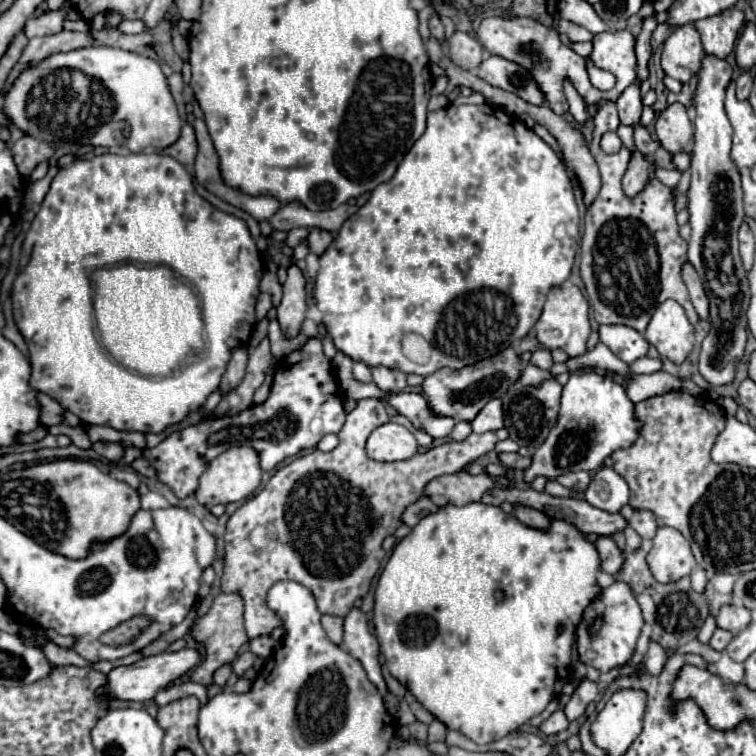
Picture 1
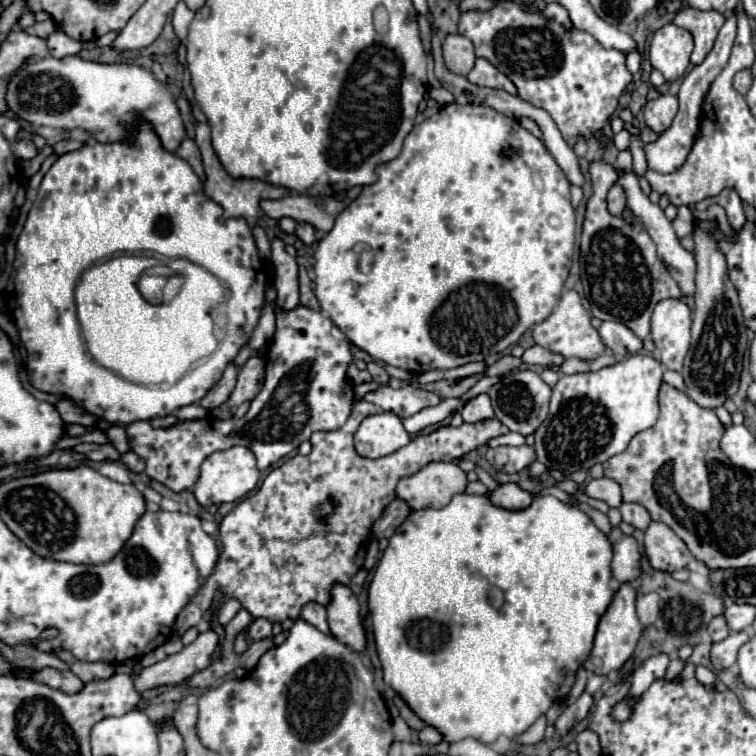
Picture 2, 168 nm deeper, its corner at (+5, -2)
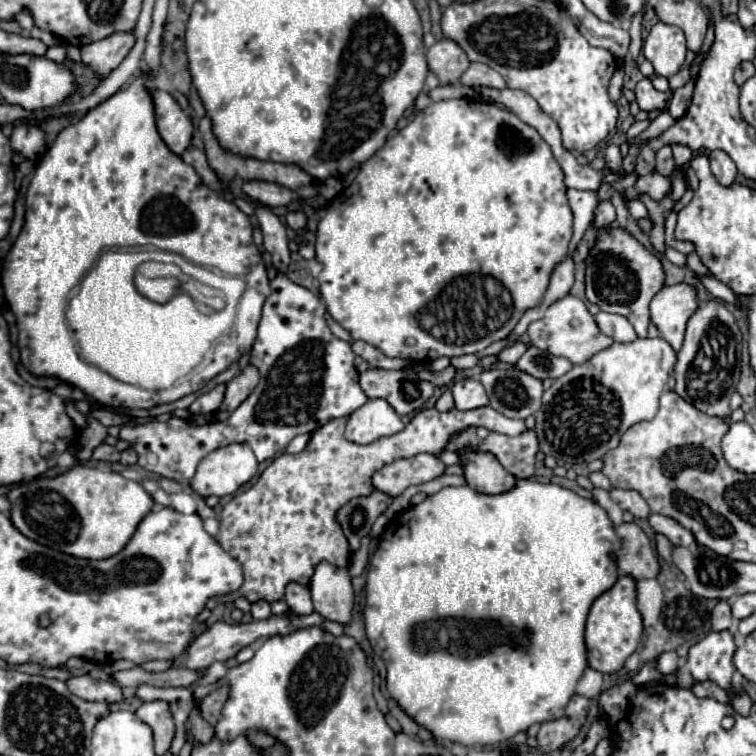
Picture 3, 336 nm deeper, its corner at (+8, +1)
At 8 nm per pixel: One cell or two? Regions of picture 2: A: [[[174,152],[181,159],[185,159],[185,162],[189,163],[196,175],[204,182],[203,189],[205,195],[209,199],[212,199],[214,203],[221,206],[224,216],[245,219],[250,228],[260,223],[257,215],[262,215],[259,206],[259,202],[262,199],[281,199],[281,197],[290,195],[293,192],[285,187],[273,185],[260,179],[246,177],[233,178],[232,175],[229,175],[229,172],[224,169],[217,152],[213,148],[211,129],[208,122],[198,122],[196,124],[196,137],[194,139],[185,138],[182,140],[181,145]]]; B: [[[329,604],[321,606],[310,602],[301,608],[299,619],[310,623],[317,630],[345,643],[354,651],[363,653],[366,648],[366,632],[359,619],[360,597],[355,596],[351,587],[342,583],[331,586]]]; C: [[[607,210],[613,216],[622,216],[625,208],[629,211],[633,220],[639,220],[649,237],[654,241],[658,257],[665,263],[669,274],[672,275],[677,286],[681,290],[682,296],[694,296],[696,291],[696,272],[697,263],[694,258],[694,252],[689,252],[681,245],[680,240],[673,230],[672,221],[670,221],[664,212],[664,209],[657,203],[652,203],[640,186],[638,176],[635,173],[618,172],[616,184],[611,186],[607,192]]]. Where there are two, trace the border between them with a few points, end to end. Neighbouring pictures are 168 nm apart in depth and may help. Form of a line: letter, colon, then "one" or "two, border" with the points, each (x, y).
A: two, border (194, 139), (205, 173), (204, 182)
B: two, border (326, 606), (326, 623), (330, 633)
C: two, border (615, 184), (621, 187), (625, 195), (626, 207)

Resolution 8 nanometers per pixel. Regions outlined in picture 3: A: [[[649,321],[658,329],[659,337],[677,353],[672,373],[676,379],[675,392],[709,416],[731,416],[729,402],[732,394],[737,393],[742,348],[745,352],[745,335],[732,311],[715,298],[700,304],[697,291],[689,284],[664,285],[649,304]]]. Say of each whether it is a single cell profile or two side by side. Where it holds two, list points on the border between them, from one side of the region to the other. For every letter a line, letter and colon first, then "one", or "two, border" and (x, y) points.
A: two, border (699, 303), (687, 319), (682, 345), (677, 353)

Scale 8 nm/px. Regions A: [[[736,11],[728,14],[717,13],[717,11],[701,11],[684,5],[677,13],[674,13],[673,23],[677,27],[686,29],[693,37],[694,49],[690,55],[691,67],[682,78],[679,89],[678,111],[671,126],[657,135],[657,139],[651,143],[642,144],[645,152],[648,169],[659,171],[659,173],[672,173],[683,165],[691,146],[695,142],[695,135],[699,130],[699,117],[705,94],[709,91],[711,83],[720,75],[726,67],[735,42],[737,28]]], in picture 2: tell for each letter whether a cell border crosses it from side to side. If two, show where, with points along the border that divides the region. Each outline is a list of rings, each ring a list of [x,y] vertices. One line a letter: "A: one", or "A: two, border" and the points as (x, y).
A: two, border (726, 14), (710, 50), (701, 62), (691, 66)

